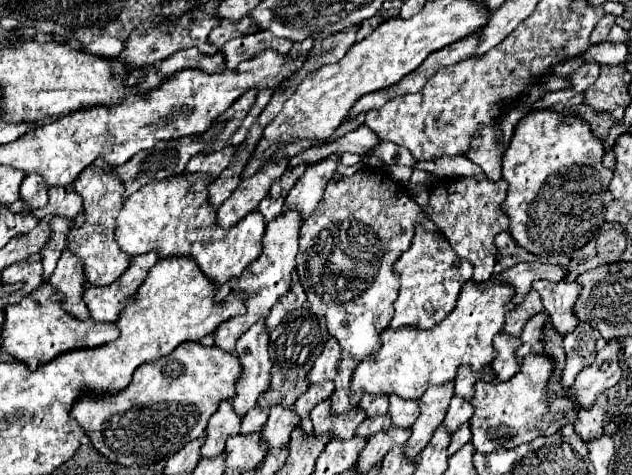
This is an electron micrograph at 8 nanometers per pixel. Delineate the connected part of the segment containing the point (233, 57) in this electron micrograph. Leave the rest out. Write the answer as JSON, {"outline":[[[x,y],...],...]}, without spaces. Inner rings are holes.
{"outline":[[[253,33],[251,37],[239,37],[237,41],[227,41],[223,45],[225,53],[225,65],[229,69],[235,69],[241,62],[259,55],[265,49],[273,49],[277,53],[289,53],[293,41],[271,37],[269,33]]]}

